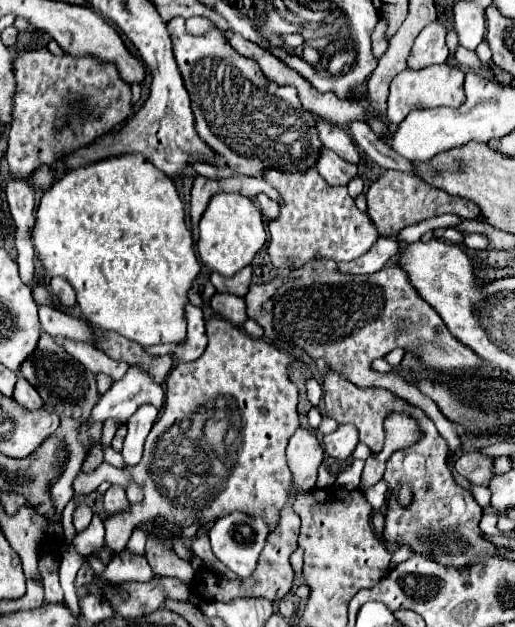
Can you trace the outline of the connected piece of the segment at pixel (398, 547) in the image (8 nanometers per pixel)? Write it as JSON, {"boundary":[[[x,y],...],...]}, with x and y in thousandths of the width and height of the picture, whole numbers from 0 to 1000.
{"boundary":[[[748,863],[750,872],[765,872],[761,876],[759,896],[755,896],[755,906],[751,906],[751,912],[759,912],[771,900],[779,900],[779,896],[786,896],[794,887],[800,887],[804,882],[794,874],[794,871],[786,871],[775,866],[761,866]]]}

